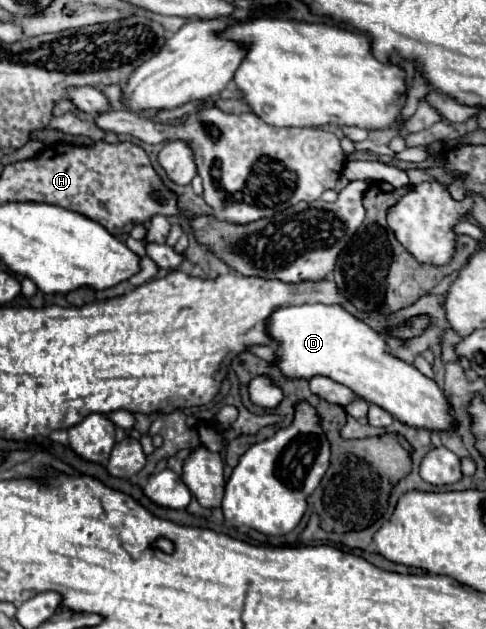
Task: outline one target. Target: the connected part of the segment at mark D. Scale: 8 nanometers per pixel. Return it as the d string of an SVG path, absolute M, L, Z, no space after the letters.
M323 303L283 307L269 317L267 329L277 341L277 353L281 357L277 365L283 375L305 379L325 375L353 389L357 397L383 407L409 427L437 433L457 431L457 419L451 415L453 407L437 383L413 365L387 353L383 337L343 307Z

